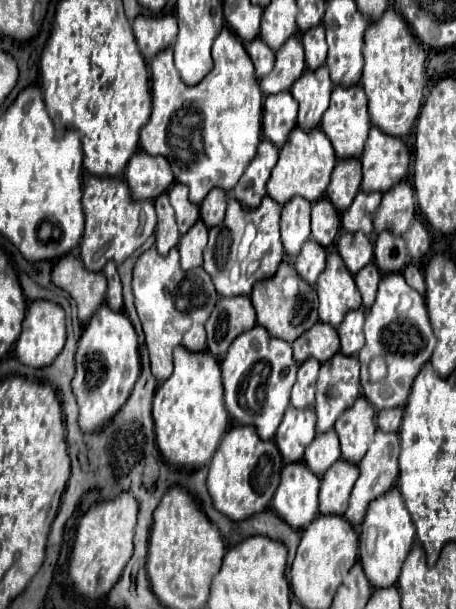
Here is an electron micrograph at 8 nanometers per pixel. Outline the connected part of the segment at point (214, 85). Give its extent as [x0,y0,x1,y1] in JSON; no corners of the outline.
[141,28,263,206]

